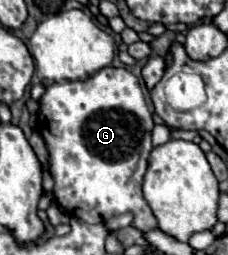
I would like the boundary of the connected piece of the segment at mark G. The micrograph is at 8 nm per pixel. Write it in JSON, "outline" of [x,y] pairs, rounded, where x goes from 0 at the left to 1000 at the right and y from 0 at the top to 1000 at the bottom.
{"outline":[[[474,259],[377,314],[211,337],[175,384],[167,510],[219,604],[246,792],[386,878],[579,831],[596,894],[675,902],[684,863],[614,737],[667,588],[667,502],[675,471],[605,306],[553,267]]]}

